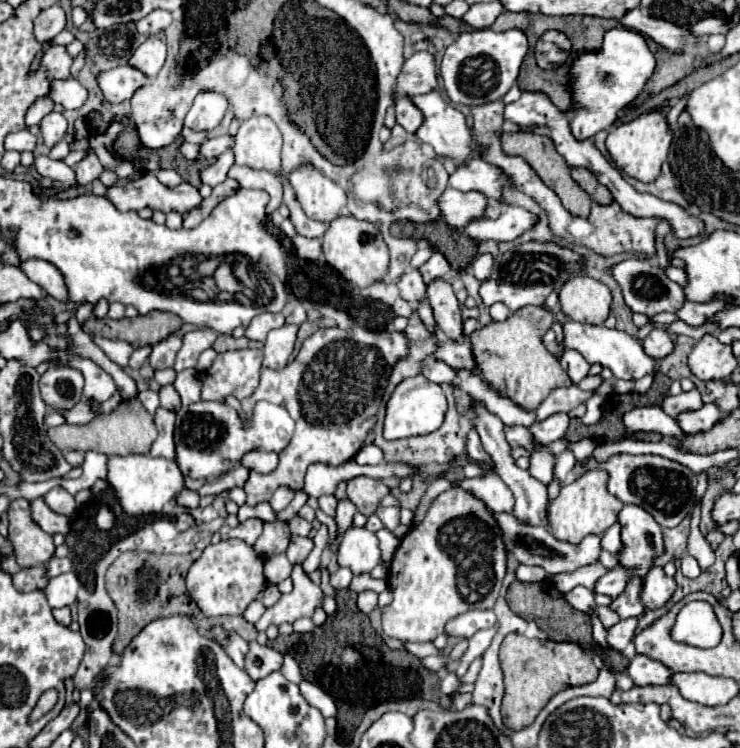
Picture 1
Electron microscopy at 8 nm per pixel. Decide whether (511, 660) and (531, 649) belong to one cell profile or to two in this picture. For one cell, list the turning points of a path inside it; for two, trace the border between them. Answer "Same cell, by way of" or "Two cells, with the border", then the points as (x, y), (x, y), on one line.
Same cell, by way of (521, 657)

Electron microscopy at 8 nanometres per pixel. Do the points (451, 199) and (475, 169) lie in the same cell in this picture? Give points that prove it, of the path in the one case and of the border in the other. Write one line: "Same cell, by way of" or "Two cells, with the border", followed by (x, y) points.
Two cells, with the border (449, 187), (456, 188), (456, 190), (461, 190), (462, 192), (478, 191), (485, 194), (489, 200), (485, 217)

